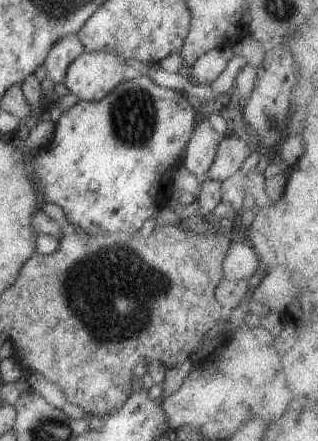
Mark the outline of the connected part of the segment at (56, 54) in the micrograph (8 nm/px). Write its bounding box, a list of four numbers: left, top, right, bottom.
[44,34,84,84]

